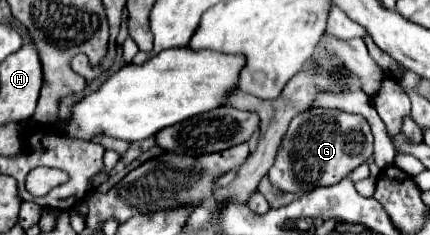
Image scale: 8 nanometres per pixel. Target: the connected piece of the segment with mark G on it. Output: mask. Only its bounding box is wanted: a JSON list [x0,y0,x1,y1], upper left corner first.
[269,108,373,192]

